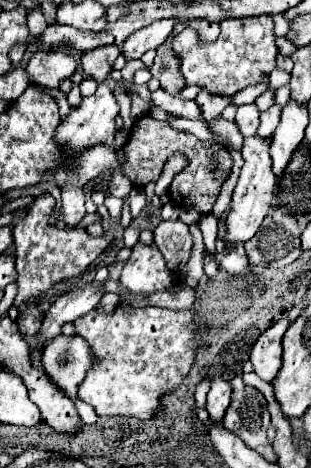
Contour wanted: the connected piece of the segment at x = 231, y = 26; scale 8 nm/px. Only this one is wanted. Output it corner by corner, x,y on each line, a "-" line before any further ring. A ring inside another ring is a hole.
247,16
247,18
229,18
221,20
221,34
215,42
204,44
198,40
198,34
192,28
185,28
173,38
173,50
181,56
181,74
185,86
197,84
205,86
211,94
233,96
235,92
247,88
249,84
267,82
271,70
275,68
275,32
271,16

